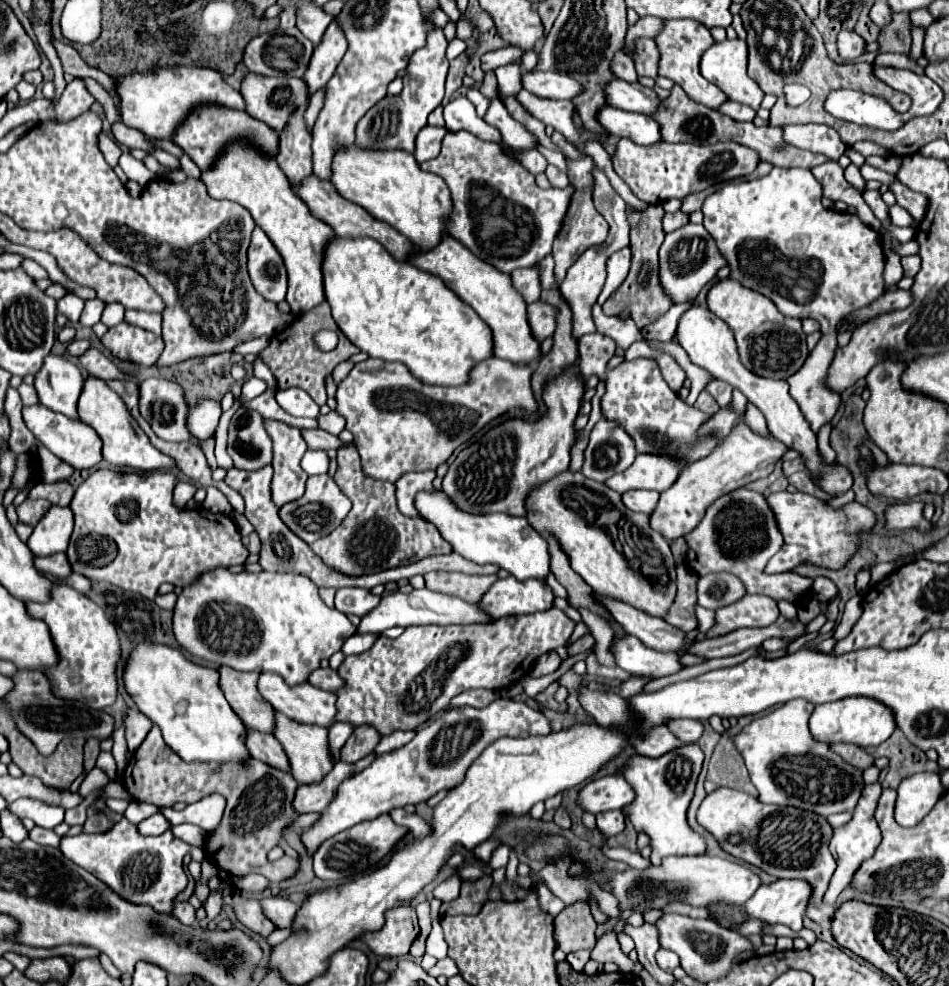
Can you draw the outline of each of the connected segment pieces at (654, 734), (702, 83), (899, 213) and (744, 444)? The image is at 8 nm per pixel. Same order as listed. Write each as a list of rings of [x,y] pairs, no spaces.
[[[654,727],[646,739],[638,739],[634,743],[634,749],[640,753],[640,755],[646,755],[646,757],[654,757],[656,755],[666,755],[666,751],[674,751],[674,747],[682,747],[684,743],[680,739],[676,739],[668,727]]]
[[[682,19],[682,21],[664,21],[664,27],[662,31],[654,37],[656,41],[656,47],[660,51],[660,61],[658,61],[658,75],[662,77],[668,77],[672,81],[676,81],[684,91],[686,95],[690,95],[690,99],[694,99],[696,103],[700,105],[706,105],[710,109],[718,109],[724,101],[726,101],[726,95],[710,81],[706,81],[702,75],[700,75],[700,57],[702,53],[714,45],[714,39],[710,35],[710,31],[706,27],[702,27],[700,23],[696,21],[690,21],[690,19]]]
[[[900,205],[890,207],[890,221],[892,221],[892,225],[898,225],[898,227],[910,227],[912,225],[910,213]]]
[[[744,421],[738,423],[734,427],[734,431],[706,459],[700,459],[700,461],[684,467],[680,471],[678,479],[674,481],[674,485],[668,491],[660,493],[658,507],[650,515],[650,525],[656,531],[660,531],[668,541],[674,541],[674,539],[686,535],[702,521],[706,507],[714,499],[718,499],[738,487],[744,487],[756,479],[768,477],[774,471],[774,465],[784,457],[784,453],[788,449],[790,447],[786,447],[784,443],[774,439],[774,435],[768,433],[766,437],[762,437],[762,435],[750,431],[750,427]]]

